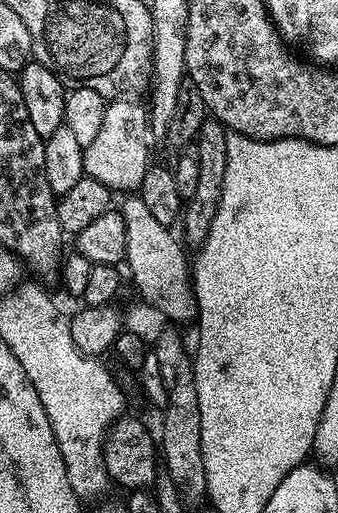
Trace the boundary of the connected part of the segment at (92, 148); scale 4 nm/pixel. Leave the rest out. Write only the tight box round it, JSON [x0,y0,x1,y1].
[83,99,149,195]

